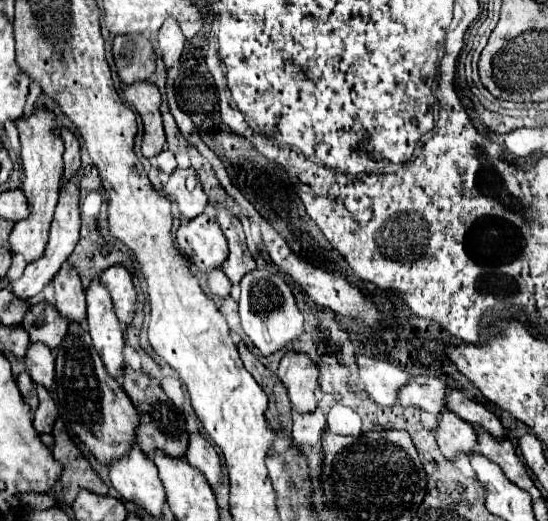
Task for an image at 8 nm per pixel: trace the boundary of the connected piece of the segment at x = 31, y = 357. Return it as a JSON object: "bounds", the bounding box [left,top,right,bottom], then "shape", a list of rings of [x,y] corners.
{"bounds":[27,344,55,390],"shape":[[[31,344],[27,350],[27,372],[35,384],[43,384],[47,390],[53,384],[55,378],[55,358],[47,346],[41,344]]]}

